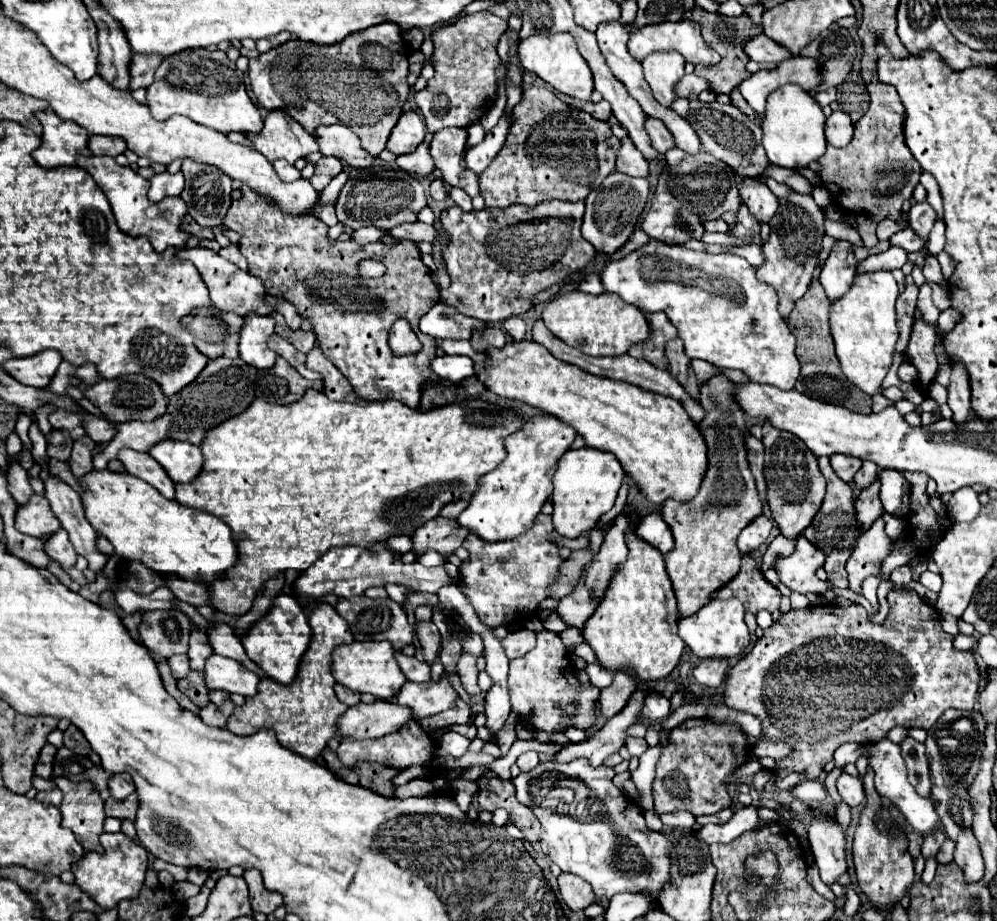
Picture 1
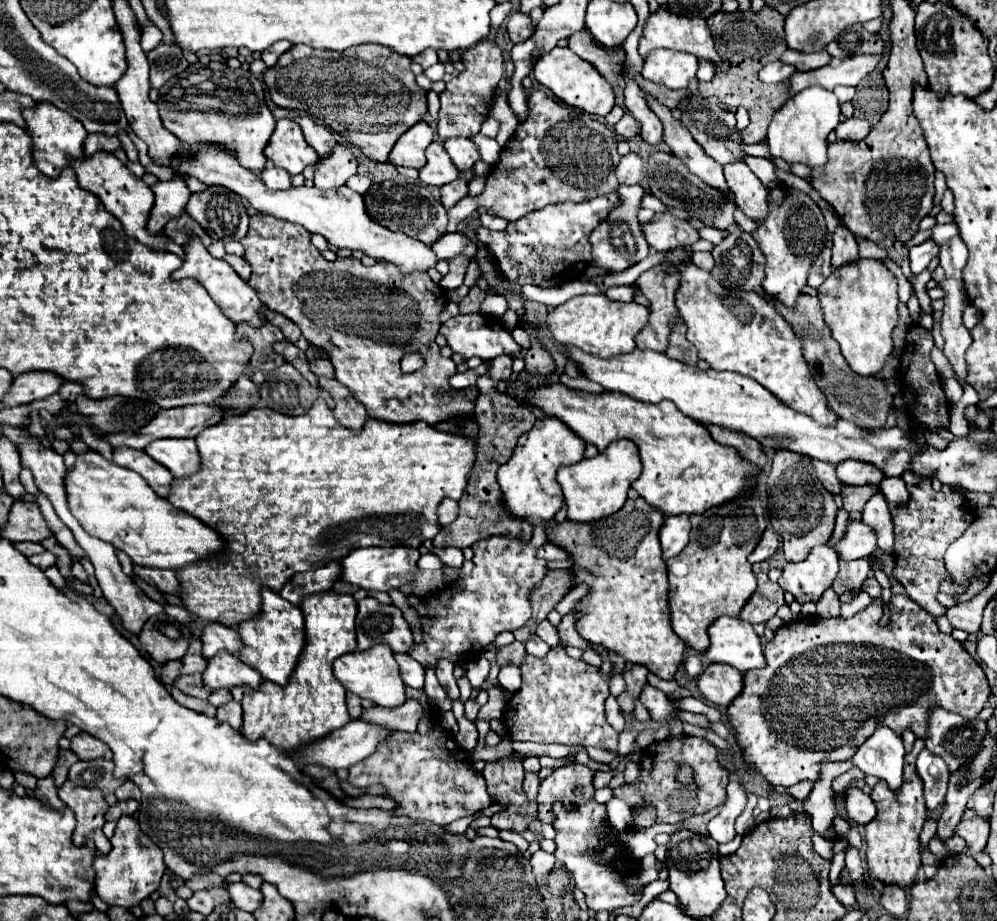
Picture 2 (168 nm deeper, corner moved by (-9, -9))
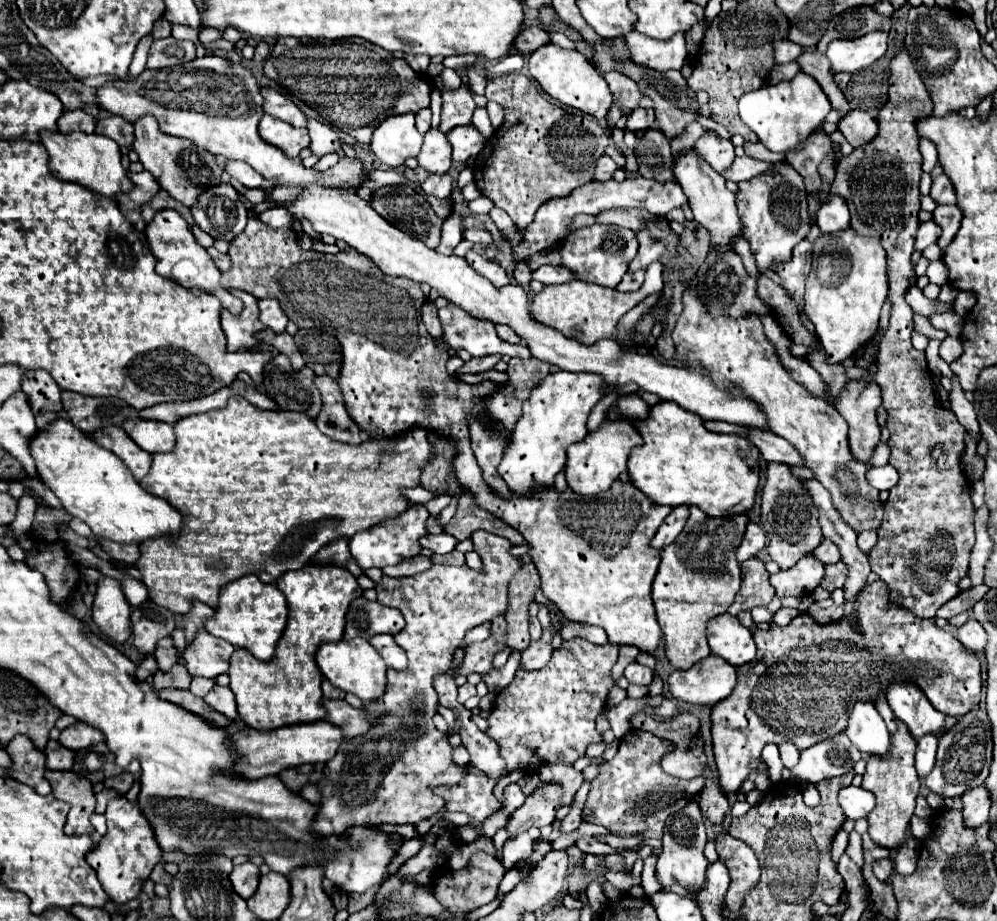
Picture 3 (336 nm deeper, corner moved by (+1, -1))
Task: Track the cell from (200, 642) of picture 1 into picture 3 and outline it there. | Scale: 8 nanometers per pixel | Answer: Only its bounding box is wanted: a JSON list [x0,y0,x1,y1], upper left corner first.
[154,638,178,670]

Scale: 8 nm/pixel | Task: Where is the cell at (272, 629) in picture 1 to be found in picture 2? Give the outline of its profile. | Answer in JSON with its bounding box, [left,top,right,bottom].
[238,588,304,686]

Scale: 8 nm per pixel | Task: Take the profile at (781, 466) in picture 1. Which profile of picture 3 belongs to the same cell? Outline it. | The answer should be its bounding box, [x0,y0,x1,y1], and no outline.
[760,462,822,568]

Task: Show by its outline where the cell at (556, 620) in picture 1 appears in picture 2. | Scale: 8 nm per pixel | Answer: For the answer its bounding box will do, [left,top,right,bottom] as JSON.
[536,620,560,646]

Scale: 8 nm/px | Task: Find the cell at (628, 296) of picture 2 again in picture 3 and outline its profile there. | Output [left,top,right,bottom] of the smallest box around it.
[616,270,644,292]

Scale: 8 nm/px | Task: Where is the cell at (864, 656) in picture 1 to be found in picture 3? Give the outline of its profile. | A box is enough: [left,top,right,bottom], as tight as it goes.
[712,580,980,792]

